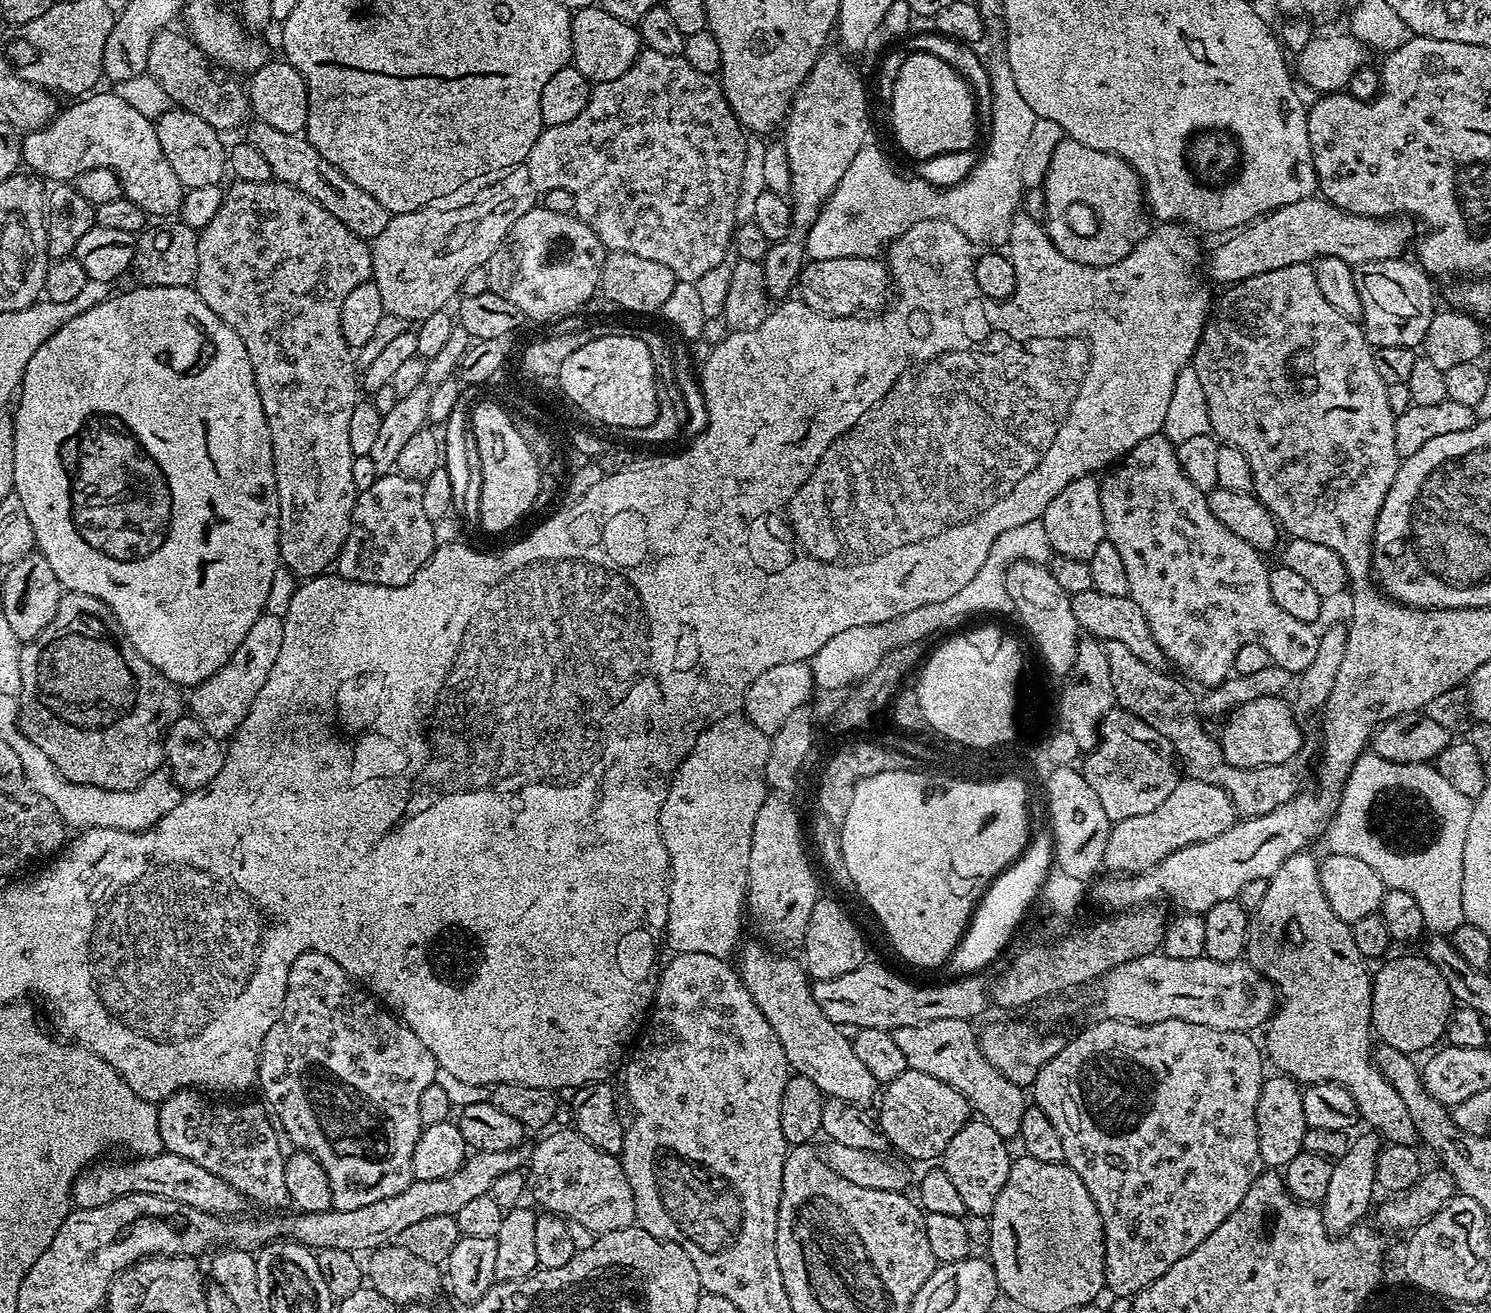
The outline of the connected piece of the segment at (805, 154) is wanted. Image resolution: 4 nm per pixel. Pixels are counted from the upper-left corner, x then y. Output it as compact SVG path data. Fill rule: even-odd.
M825 50L820 53L819 58L816 59L816 65L810 70L810 74L804 80L803 86L799 88L796 92L796 97L792 99L792 106L788 109L788 115L782 125L782 131L784 131L784 140L782 139L782 151L784 157L788 159L788 174L790 177L790 203L792 206L792 232L778 241L773 241L769 245L768 250L764 256L761 263L763 268L763 278L764 278L764 289L767 295L774 300L785 299L791 292L790 288L795 287L795 284L799 281L799 276L802 268L804 267L807 259L807 234L813 226L813 222L817 220L818 214L824 208L825 204L828 203L828 199L832 196L832 191L838 186L838 182L842 182L842 174L846 174L846 170L850 170L850 162L854 162L854 154L858 154L858 150L862 150L869 143L868 131L872 128L872 120L868 117L868 92L864 89L864 80L860 77L860 72L851 64L850 61L844 60L848 59L845 53L840 50L835 50L836 52L831 52L831 50Z

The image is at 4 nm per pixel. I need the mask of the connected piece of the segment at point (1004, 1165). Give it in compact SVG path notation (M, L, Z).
M982 1118L969 1119L962 1125L958 1134L950 1138L950 1146L946 1146L942 1157L942 1167L950 1182L958 1189L962 1198L965 1213L973 1212L976 1216L991 1217L994 1202L998 1202L998 1194L1002 1194L1002 1186L1006 1186L1006 1178L1010 1174L1010 1166L1014 1159L1013 1153L1008 1153L1005 1137L994 1130Z

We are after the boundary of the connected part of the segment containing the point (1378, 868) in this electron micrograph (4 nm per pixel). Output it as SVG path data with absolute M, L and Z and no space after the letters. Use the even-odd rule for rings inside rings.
M1365 754L1357 758L1356 765L1352 767L1344 789L1339 794L1336 812L1332 816L1332 823L1329 824L1326 833L1327 851L1331 854L1350 854L1350 858L1359 858L1361 862L1366 862L1366 866L1370 866L1370 870L1374 870L1374 874L1382 878L1385 889L1406 890L1406 894L1410 894L1418 902L1418 906L1422 909L1424 927L1429 933L1450 934L1459 924L1465 923L1462 910L1462 850L1466 850L1466 830L1470 830L1473 803L1473 800L1466 798L1466 794L1454 790L1454 786L1450 786L1450 782L1446 782L1446 778L1442 778L1442 774L1438 774L1438 770L1431 763L1399 764L1390 762L1386 758Z

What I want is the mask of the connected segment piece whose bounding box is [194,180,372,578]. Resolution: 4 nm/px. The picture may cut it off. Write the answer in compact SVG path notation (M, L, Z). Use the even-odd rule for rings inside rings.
M236 180L227 185L224 201L218 214L210 218L205 228L198 232L198 274L194 290L242 338L242 346L246 346L246 354L250 354L250 366L254 370L254 382L262 398L262 410L266 414L266 422L272 439L272 461L276 475L276 493L280 503L280 562L293 576L311 578L323 576L335 565L342 546L352 529L352 511L358 495L354 486L352 451L350 450L350 417L354 414L354 406L358 402L358 364L354 359L353 349L349 348L346 338L342 338L342 306L346 297L356 287L369 283L372 278L372 250L360 237L356 236L330 210L322 210L314 198L306 198L293 188L283 186L265 186Z

